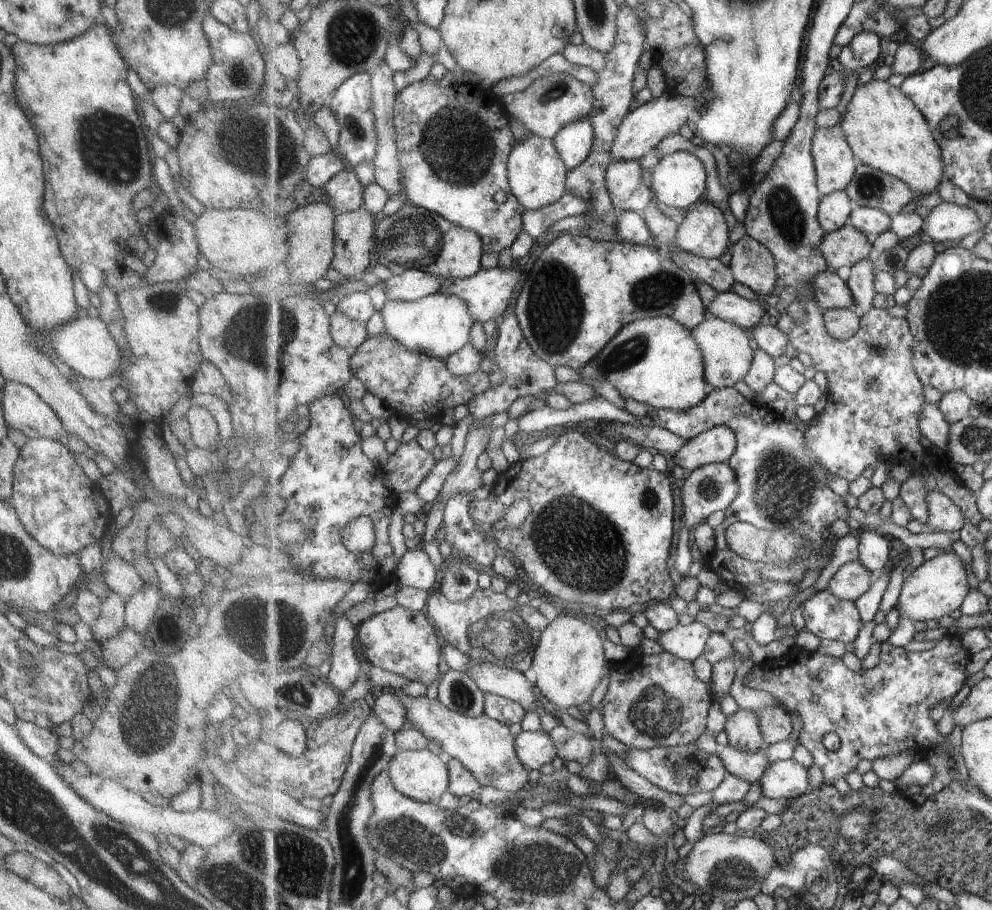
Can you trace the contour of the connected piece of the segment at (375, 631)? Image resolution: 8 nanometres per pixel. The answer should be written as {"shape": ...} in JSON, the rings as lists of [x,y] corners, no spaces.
{"shape":[[[396,606],[394,609],[373,615],[359,623],[357,643],[363,647],[368,661],[388,672],[411,681],[425,682],[429,686],[441,672],[442,639],[425,611],[413,611]]]}

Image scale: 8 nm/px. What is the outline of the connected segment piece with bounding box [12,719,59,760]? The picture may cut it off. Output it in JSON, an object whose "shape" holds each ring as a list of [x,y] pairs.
{"shape":[[[16,719],[12,725],[26,748],[41,759],[49,759],[56,754],[59,744],[53,729],[43,729],[35,724]]]}

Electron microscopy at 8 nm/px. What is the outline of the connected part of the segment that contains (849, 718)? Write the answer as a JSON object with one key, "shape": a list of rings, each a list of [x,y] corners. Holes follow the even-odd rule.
{"shape":[[[946,635],[926,652],[909,652],[904,647],[897,648],[887,644],[886,641],[881,642],[879,648],[879,664],[875,668],[853,672],[839,658],[793,646],[788,653],[774,661],[754,665],[746,676],[743,676],[742,683],[744,682],[743,685],[751,689],[773,694],[777,698],[778,706],[784,707],[787,712],[799,712],[803,728],[798,736],[798,742],[811,753],[814,764],[824,775],[823,782],[827,784],[835,784],[837,778],[846,778],[856,770],[857,764],[863,759],[873,762],[881,758],[901,756],[903,752],[913,756],[915,762],[927,760],[935,768],[935,784],[938,788],[947,788],[953,782],[969,782],[971,776],[967,764],[964,764],[965,756],[961,749],[952,751],[947,748],[938,755],[931,753],[936,748],[943,749],[944,738],[947,737],[947,734],[943,735],[937,731],[937,722],[931,719],[931,709],[942,700],[951,702],[970,676],[967,673],[967,664],[972,655],[963,644],[962,638]],[[829,732],[839,737],[839,749],[833,752],[827,750],[823,744],[823,738]],[[950,757],[958,762],[957,768],[949,768],[947,760]]]}

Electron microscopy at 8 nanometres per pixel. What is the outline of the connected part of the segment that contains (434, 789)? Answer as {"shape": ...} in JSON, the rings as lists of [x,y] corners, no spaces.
{"shape":[[[401,750],[389,764],[396,788],[421,803],[437,803],[449,791],[451,774],[447,761],[431,750]]]}

